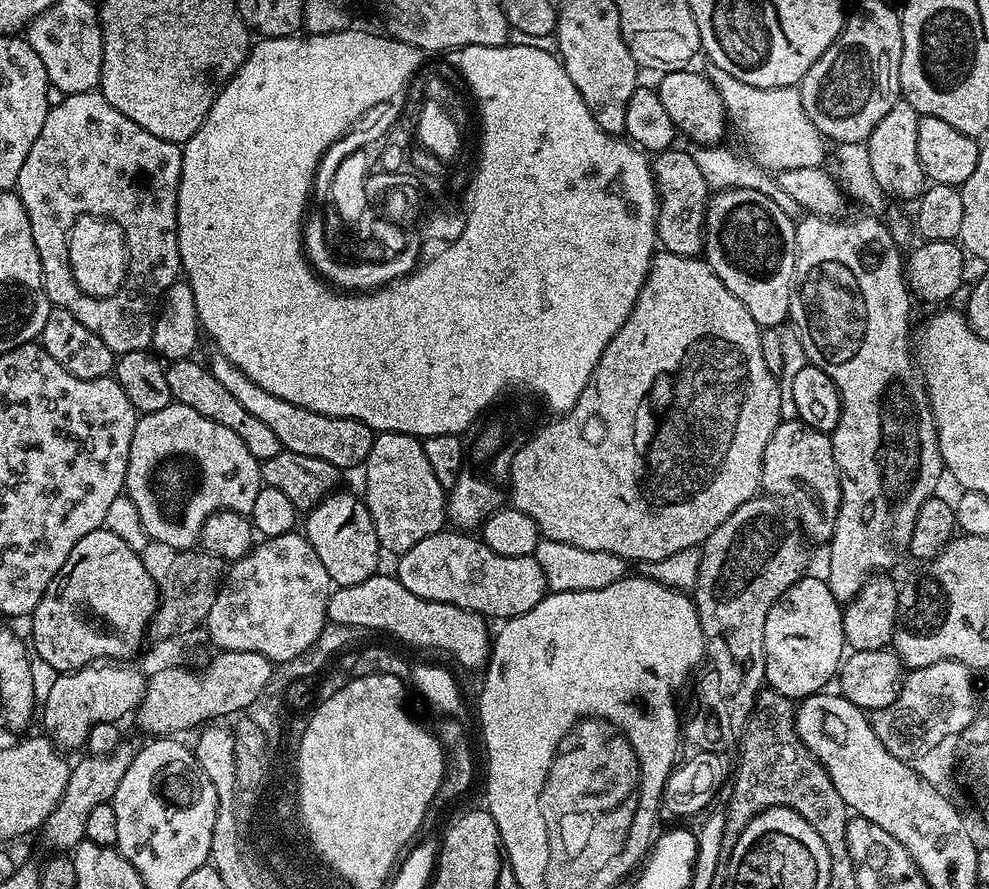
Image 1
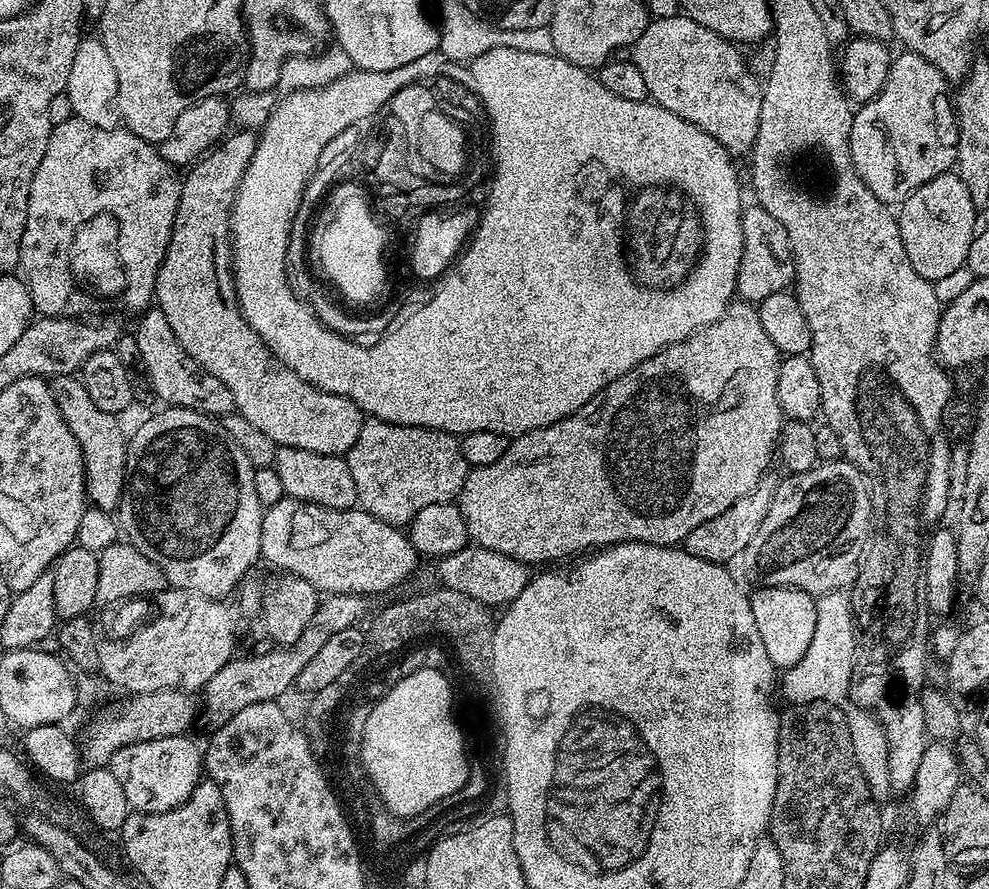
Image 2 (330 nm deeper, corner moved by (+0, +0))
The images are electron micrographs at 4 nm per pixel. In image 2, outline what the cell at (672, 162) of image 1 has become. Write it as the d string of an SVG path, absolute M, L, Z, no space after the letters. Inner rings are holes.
M745 207L740 214L744 249L736 275L736 296L744 302L759 302L770 298L770 294L791 289L796 278L796 271L794 270L794 254L790 250L790 238L782 222L766 214L764 208L751 207Z

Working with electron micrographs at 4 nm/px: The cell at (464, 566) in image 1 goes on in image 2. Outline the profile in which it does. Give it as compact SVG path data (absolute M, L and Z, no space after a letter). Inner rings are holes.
M285 498L264 509L260 555L285 573L306 578L317 592L330 596L367 596L392 592L404 584L422 563L407 535L357 506L323 508L301 500Z

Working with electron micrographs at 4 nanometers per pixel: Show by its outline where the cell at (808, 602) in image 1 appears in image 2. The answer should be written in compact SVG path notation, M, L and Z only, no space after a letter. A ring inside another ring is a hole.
M757 587L755 591L751 593L752 609L758 634L762 634L762 646L766 646L766 654L770 654L770 662L777 670L792 668L801 662L813 639L817 597L797 588Z

